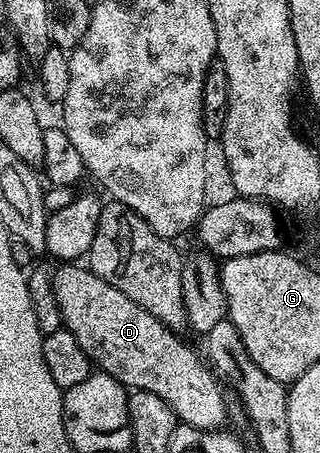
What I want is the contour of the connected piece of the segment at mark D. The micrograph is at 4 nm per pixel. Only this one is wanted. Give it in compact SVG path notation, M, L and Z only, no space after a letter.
M60 265L52 276L52 288L56 298L56 307L60 311L60 322L63 330L74 333L74 341L82 345L89 359L103 374L114 377L132 391L154 393L154 397L162 397L166 405L175 413L177 420L185 427L214 431L225 426L230 415L230 407L224 404L220 393L221 384L217 376L210 370L209 364L200 359L180 340L181 336L158 321L142 305L130 301L122 289L110 285L102 277L98 277L84 265Z

